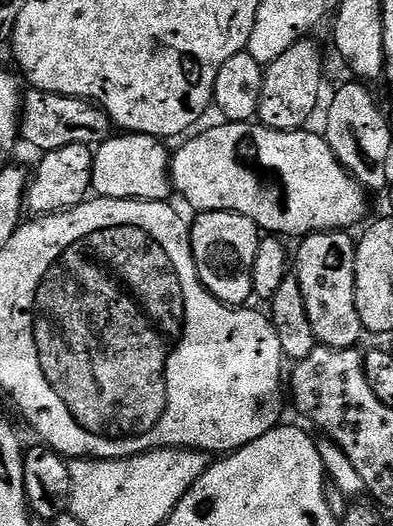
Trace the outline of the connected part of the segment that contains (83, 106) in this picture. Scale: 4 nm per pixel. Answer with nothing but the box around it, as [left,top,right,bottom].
[21,89,113,152]

